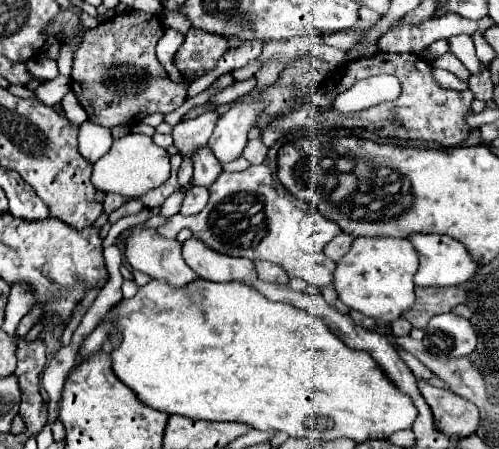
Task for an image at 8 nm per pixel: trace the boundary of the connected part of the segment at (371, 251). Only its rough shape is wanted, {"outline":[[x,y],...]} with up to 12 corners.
{"outline":[[355,238],[337,262],[343,304],[389,324],[415,302],[405,238]]}

